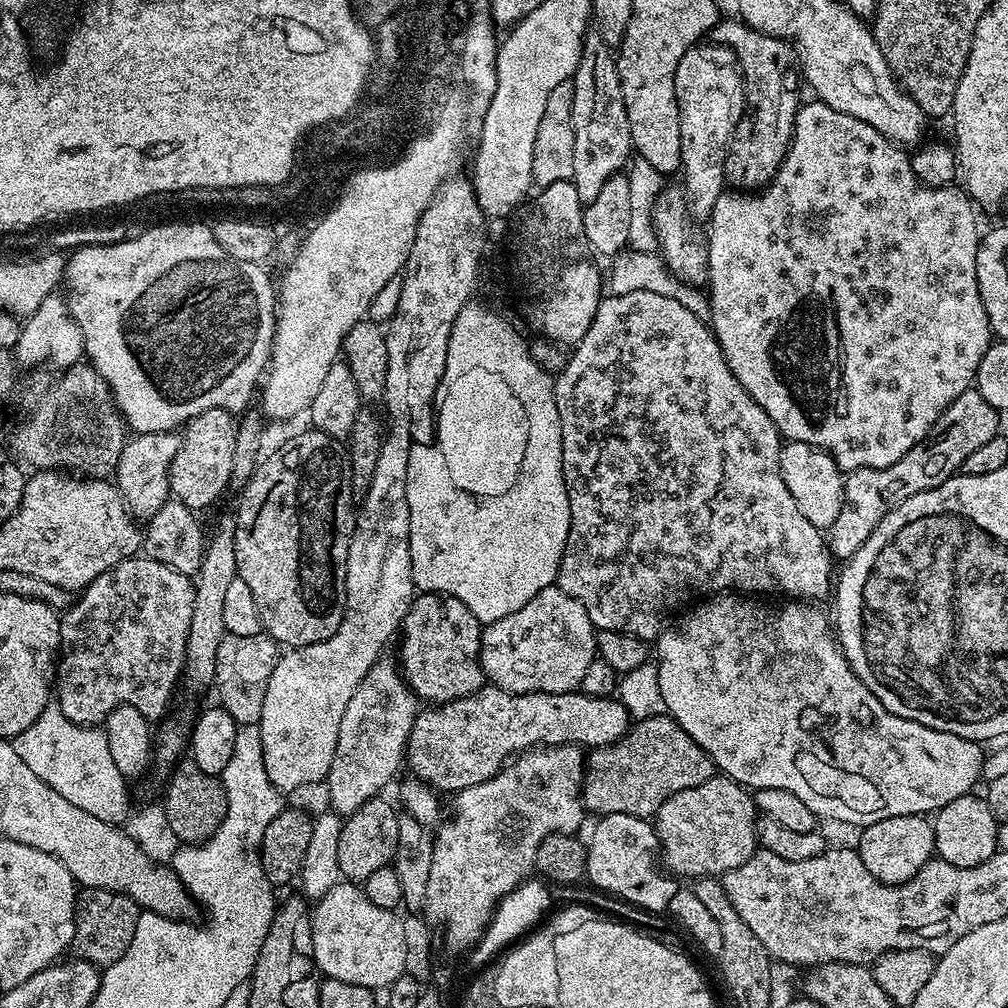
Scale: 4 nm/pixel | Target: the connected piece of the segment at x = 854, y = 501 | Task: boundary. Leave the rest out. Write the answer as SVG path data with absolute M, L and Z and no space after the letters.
M975 390L963 392L958 394L958 398L954 398L954 402L950 402L950 406L940 415L928 439L914 445L901 460L885 468L859 468L847 473L843 477L844 504L841 506L841 513L826 532L829 552L837 561L851 560L852 555L862 546L862 542L866 542L866 538L874 534L874 526L878 526L878 522L882 522L882 518L886 518L890 510L906 502L906 498L914 498L914 494L922 494L922 490L934 490L934 486L942 486L942 482L957 475L963 469L966 458L974 454L974 450L978 450L985 442L990 442L990 438L994 438L1001 431L1000 420L1002 420L1001 413L996 412L994 406L990 406L990 402L982 398L982 394L978 394Z

